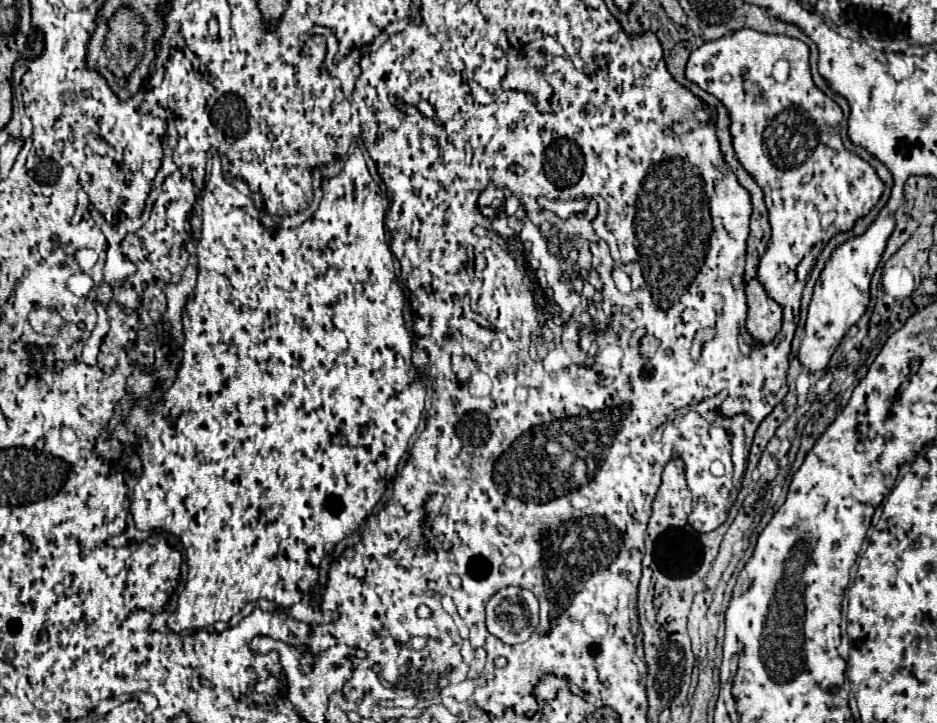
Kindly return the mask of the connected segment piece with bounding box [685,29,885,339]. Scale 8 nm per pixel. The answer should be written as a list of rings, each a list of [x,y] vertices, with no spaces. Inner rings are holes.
[[[741,29],[717,39],[717,43],[703,43],[695,49],[689,55],[685,76],[725,105],[731,117],[729,131],[735,155],[743,169],[763,189],[771,239],[757,267],[757,277],[767,295],[783,307],[785,319],[793,319],[793,323],[789,323],[789,339],[793,339],[803,291],[803,283],[797,279],[797,261],[811,251],[813,231],[819,229],[819,243],[823,241],[823,231],[819,227],[821,213],[815,213],[815,197],[827,199],[827,211],[837,211],[837,219],[829,227],[831,239],[835,233],[851,229],[859,217],[869,213],[879,201],[885,185],[867,161],[843,147],[839,135],[841,109],[813,83],[809,71],[809,47],[803,41]],[[779,59],[787,59],[791,65],[785,83],[777,83],[771,75],[773,63]],[[741,67],[749,69],[745,79],[739,77]],[[811,207],[813,215],[817,215],[817,223],[811,215]],[[791,263],[795,263],[795,293],[787,295]]]

